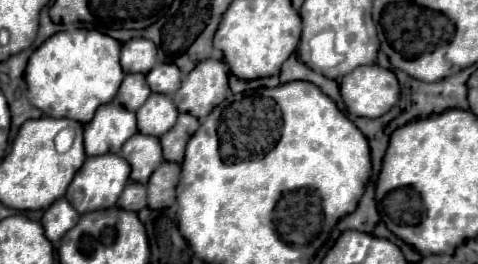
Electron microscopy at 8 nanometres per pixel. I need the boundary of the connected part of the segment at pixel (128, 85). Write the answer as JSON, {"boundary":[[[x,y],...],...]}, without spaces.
{"boundary":[[[126,74],[116,98],[124,108],[136,112],[150,94],[152,90],[146,86],[146,78],[142,74]]]}

